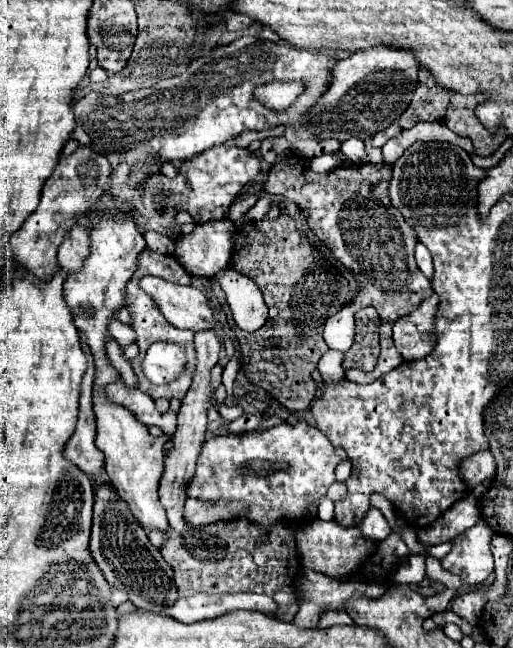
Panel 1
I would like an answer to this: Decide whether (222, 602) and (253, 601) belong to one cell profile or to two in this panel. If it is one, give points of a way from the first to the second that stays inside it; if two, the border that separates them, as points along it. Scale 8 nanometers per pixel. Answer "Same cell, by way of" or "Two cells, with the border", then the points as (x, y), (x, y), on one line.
Same cell, by way of (238, 602)

